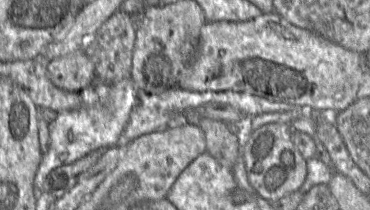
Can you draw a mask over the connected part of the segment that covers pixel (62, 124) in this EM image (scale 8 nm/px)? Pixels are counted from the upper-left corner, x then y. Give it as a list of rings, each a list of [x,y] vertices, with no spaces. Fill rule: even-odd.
[[[131,77],[114,84],[95,79],[91,86],[97,93],[94,105],[82,105],[74,110],[57,111],[57,118],[49,123],[49,146],[42,155],[34,178],[33,185],[36,192],[40,192],[46,177],[53,169],[71,164],[92,151],[123,145],[122,133],[137,99],[138,90],[134,82]]]

